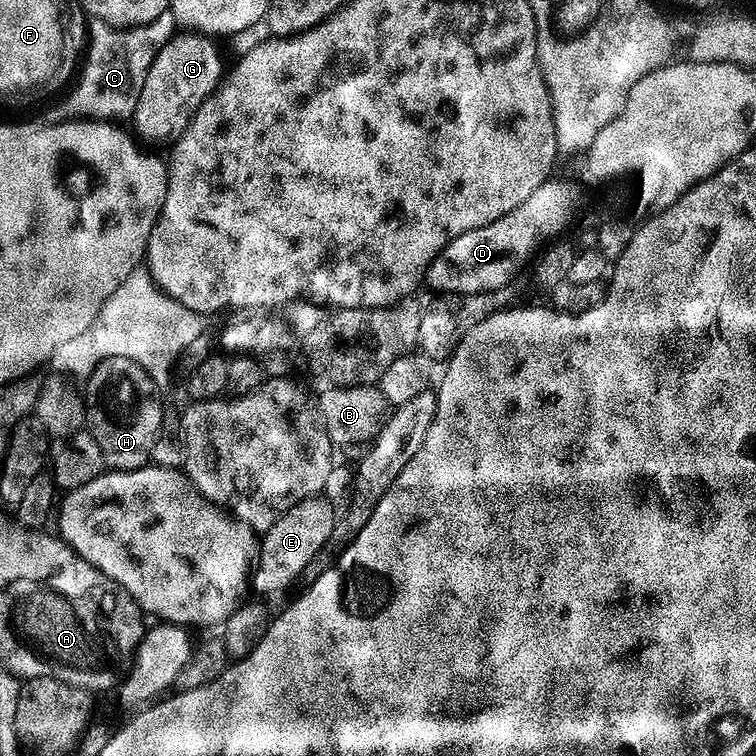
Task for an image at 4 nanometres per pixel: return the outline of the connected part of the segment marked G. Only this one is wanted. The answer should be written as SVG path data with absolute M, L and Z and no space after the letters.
M184 30L168 39L166 46L158 50L158 58L154 58L146 82L142 82L142 94L134 113L134 132L141 141L153 140L156 144L167 145L177 140L188 128L194 114L220 88L226 68L224 70L220 61L216 44L213 37Z

